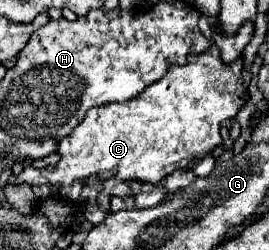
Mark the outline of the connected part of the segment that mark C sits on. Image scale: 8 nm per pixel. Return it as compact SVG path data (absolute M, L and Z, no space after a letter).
M211 46L203 54L187 56L185 66L177 66L177 64L171 66L161 80L157 80L155 84L149 84L137 98L127 100L123 104L105 104L105 106L91 108L85 114L83 122L79 126L75 126L69 136L59 140L59 144L57 144L59 162L55 164L55 168L39 170L39 168L27 166L17 176L17 184L49 186L53 192L59 192L61 188L71 186L75 180L81 180L83 184L87 184L89 178L99 178L101 172L115 170L115 176L111 176L109 180L99 180L103 186L99 192L99 200L101 200L101 206L105 206L105 208L113 196L119 196L119 198L131 196L133 194L131 182L159 184L173 170L185 168L191 158L203 158L215 146L221 144L221 134L219 134L221 122L231 120L247 100L243 80L241 80L241 68L243 68L241 58L231 64L221 62L217 46Z

